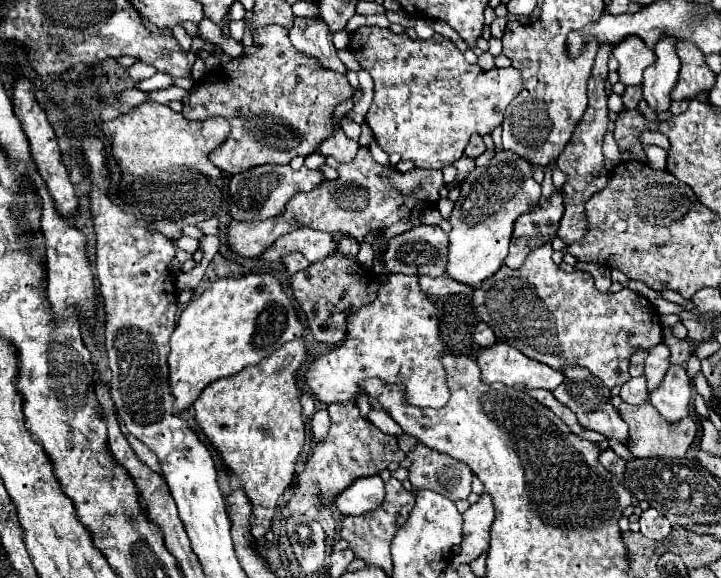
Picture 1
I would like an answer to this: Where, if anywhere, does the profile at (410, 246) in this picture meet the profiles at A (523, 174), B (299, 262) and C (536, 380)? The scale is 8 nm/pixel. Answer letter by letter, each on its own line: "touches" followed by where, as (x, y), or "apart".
A: touches (447, 253)
B: apart
C: apart

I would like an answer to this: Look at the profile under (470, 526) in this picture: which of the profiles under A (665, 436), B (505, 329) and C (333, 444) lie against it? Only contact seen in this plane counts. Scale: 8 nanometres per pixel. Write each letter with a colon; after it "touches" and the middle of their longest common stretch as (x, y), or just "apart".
A: apart
B: apart
C: apart

